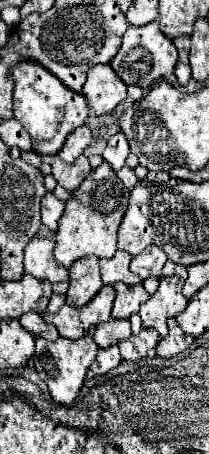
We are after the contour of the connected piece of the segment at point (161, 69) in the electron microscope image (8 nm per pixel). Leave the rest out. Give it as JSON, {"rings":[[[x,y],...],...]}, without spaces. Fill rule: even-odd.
{"rings":[[[153,22],[151,26],[129,26],[123,44],[115,58],[109,62],[109,66],[117,72],[117,76],[127,86],[141,86],[141,88],[153,88],[165,74],[171,74],[177,62],[177,50],[173,42],[159,30],[159,24]]]}

